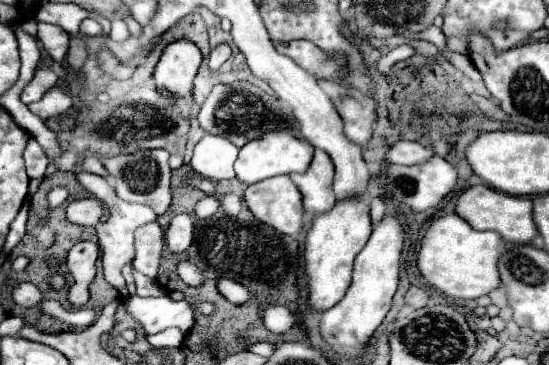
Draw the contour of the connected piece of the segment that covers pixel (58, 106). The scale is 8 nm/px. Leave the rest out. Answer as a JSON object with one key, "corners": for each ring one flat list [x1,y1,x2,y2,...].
{"corners":[[54,87,50,89,38,103,30,103,28,109,40,119,48,119,52,115,62,115,72,107,72,93,68,89]]}

